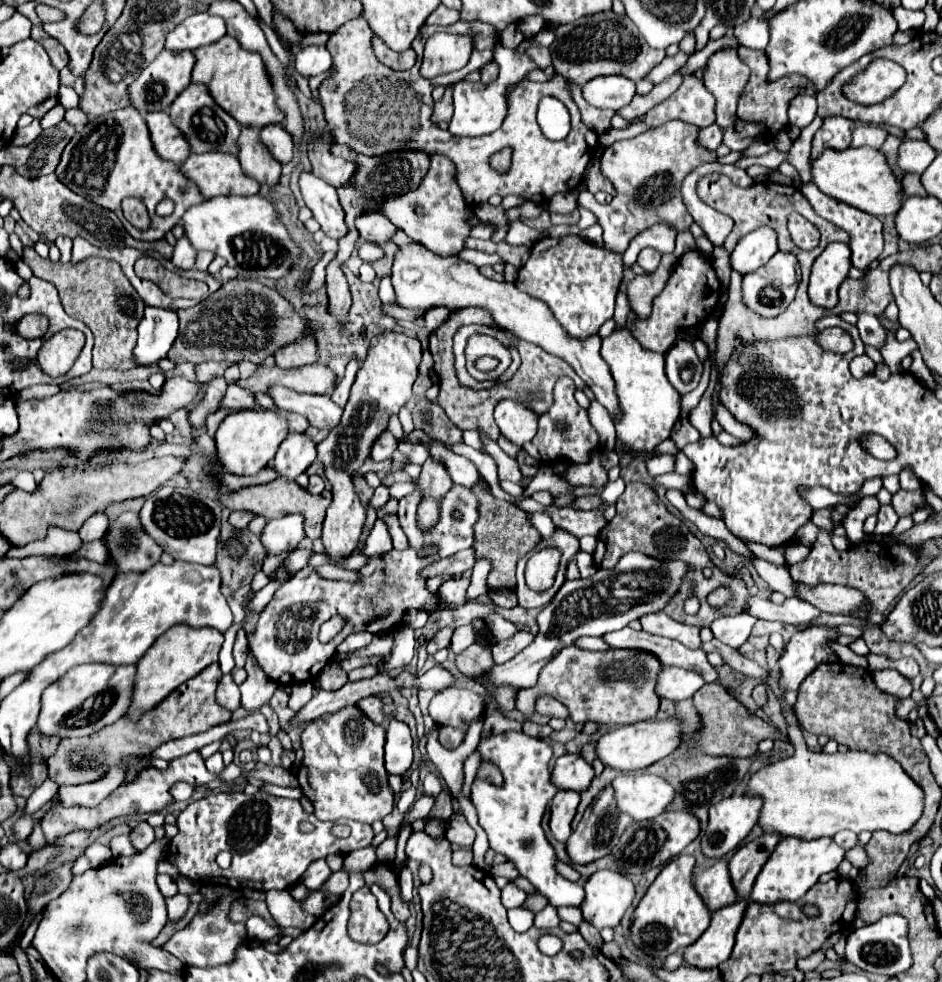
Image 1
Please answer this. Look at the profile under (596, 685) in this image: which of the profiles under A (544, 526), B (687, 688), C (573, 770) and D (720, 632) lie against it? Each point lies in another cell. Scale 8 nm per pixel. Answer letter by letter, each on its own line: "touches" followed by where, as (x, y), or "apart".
A: apart
B: touches (655, 683)
C: apart
D: apart

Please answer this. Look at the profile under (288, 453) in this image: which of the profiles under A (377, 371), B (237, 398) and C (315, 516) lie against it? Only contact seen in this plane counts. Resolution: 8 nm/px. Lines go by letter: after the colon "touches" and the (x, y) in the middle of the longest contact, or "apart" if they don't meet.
A: touches (316, 452)
B: apart
C: touches (286, 478)

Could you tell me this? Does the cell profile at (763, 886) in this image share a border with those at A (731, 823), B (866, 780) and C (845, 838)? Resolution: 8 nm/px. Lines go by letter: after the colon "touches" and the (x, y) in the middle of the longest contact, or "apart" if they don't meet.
A: apart
B: touches (806, 839)
C: touches (838, 844)

